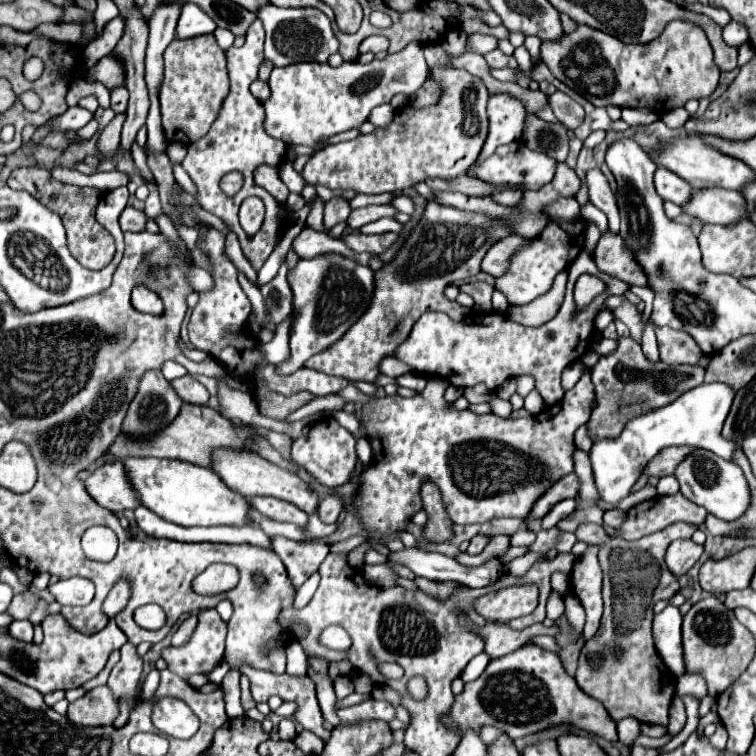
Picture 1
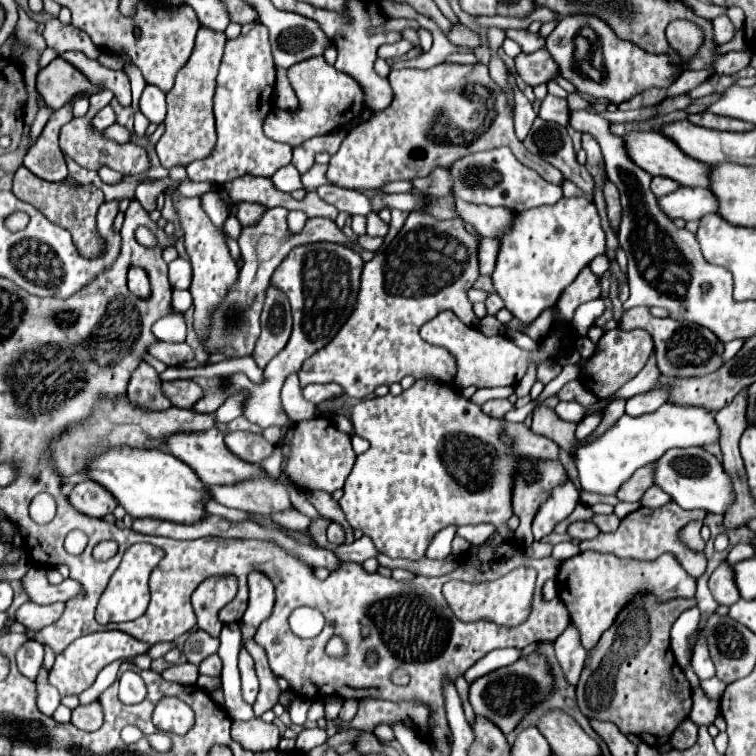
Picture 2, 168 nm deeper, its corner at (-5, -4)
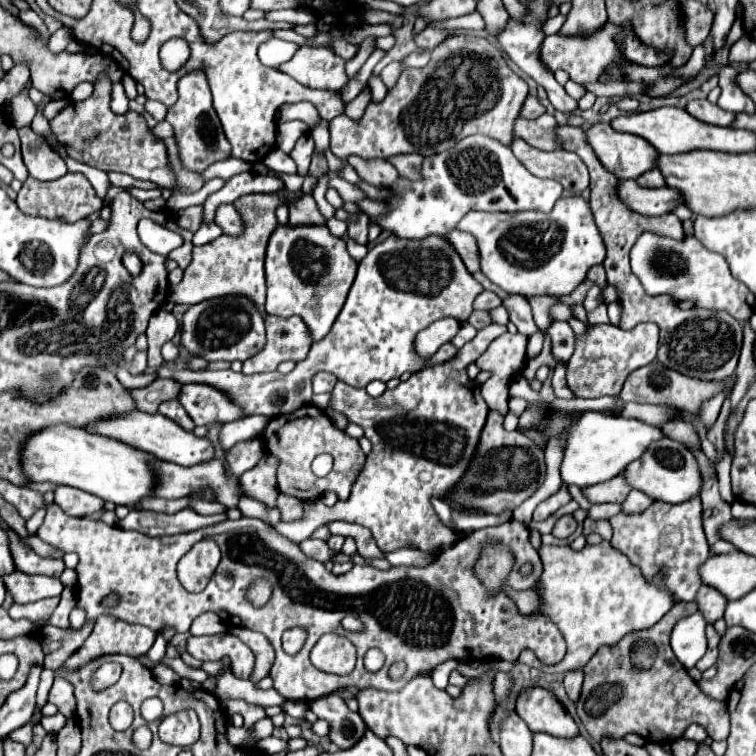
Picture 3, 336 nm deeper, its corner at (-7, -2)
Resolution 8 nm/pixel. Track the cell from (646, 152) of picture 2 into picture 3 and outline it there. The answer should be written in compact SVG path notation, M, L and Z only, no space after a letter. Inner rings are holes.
M603 122L593 124L585 132L585 138L605 170L615 174L619 180L637 178L639 174L655 168L655 158L659 154L645 138L615 132Z

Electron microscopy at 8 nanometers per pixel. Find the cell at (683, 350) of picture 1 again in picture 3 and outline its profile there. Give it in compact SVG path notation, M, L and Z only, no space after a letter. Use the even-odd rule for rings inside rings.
M557 126L557 142L561 144L563 150L575 152L581 156L581 160L587 164L589 174L591 174L591 212L595 216L595 224L601 232L601 238L607 248L607 256L603 260L603 266L607 270L607 282L617 288L619 302L621 302L621 322L619 328L631 330L633 326L641 322L655 322L659 326L659 352L657 360L665 364L671 370L677 370L685 376L699 378L699 380L709 380L709 382L721 382L727 380L739 360L739 350L741 350L741 340L743 340L743 326L729 316L727 312L717 312L717 310L705 310L705 308L689 308L681 310L677 308L675 298L667 294L659 296L649 296L643 288L639 288L639 280L633 276L629 268L629 252L637 238L643 232L653 232L657 236L667 236L673 240L683 240L683 226L679 218L673 218L673 214L661 214L661 216L641 216L635 214L633 210L627 210L619 198L615 198L615 186L619 184L619 178L611 178L603 166L599 166L599 160L595 154L591 154L591 146L587 146L583 138L583 130L577 126Z

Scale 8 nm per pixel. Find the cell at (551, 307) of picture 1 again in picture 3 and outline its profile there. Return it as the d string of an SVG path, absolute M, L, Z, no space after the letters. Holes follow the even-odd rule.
M537 332L537 334L533 334L533 336L529 338L529 344L527 344L527 358L531 360L531 358L539 356L541 348L543 348L543 334Z

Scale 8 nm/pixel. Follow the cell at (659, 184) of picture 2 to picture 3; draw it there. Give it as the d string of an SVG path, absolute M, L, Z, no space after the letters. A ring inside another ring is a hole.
M649 170L649 172L645 172L645 174L641 174L639 178L637 178L637 182L639 182L639 186L643 186L643 188L661 188L663 186L663 176L659 174L659 170Z

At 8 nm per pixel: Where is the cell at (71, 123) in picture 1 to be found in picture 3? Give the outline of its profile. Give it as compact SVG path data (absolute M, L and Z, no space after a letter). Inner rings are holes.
M115 82L113 84L113 90L111 90L111 106L113 106L113 112L115 114L123 114L123 112L129 110L129 98L127 98L121 82Z

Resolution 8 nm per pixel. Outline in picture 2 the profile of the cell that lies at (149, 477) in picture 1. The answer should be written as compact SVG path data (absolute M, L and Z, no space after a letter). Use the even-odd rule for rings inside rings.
M115 448L103 452L87 466L89 478L107 488L133 518L157 518L175 524L195 524L207 518L205 504L211 500L209 486L183 460L161 450Z

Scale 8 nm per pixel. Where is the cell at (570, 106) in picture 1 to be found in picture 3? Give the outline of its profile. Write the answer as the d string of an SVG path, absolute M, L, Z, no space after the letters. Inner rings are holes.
M527 96L525 98L525 102L523 102L523 108L521 108L521 118L529 118L529 120L533 120L533 118L539 118L541 114L545 114L545 108L539 104L539 100L537 100L537 96Z

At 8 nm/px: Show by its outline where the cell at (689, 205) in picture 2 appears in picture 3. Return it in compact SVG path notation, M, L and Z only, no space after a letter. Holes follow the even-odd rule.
M623 180L617 186L619 200L633 212L639 212L643 216L659 216L671 212L671 206L683 204L679 194L675 190L667 188L641 188L635 180Z

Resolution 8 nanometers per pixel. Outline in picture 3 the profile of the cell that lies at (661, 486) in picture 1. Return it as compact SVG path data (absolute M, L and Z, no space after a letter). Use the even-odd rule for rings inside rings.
M631 490L629 496L625 498L625 502L621 504L621 512L623 514L639 514L643 510L647 510L651 506L651 498L645 498L645 494L639 494L637 490Z

